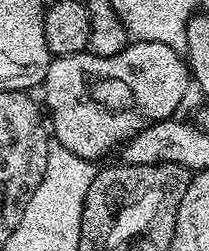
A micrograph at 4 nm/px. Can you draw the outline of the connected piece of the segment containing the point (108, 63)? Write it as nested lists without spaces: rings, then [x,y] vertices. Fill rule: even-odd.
[[[134,42],[116,56],[96,56],[87,52],[54,58],[44,83],[45,109],[48,111],[48,122],[57,145],[68,148],[68,152],[74,152],[81,158],[99,160],[109,150],[117,151],[136,132],[166,118],[175,117],[179,113],[178,105],[181,104],[186,89],[191,89],[191,86],[192,75],[179,51],[155,42]]]

